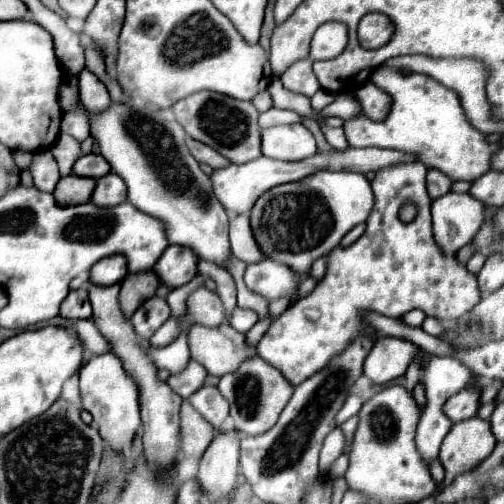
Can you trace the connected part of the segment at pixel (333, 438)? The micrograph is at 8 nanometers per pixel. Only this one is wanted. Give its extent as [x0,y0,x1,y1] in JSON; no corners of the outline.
[319,427,345,473]

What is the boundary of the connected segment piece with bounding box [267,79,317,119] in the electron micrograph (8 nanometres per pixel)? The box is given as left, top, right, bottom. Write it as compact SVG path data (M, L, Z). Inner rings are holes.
M273 79L271 85L267 87L271 99L273 99L273 107L279 107L279 109L291 109L303 117L311 117L311 119L317 119L315 113L309 111L307 103L309 103L309 97L305 95L299 95L299 93L293 93L293 91L287 91L279 79Z

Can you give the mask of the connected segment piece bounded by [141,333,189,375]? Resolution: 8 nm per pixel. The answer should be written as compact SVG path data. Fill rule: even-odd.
M179 333L179 337L177 337L167 349L161 349L161 351L151 351L151 349L147 347L147 341L143 341L141 345L143 345L143 347L147 349L147 353L153 357L155 365L157 365L159 369L169 369L171 375L183 371L183 367L189 363L187 337L185 337L185 333Z

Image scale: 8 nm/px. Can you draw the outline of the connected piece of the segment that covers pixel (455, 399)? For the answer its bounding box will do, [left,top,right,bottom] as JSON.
[445,383,481,423]

